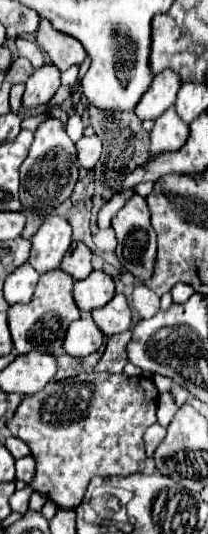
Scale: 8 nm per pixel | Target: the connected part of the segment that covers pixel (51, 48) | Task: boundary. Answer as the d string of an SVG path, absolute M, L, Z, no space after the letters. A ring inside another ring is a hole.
M40 20L40 28L36 32L38 46L48 54L48 58L64 72L72 64L82 64L88 54L84 54L84 46L76 42L76 38L68 34L60 34L58 30L52 30L52 24L48 20Z

